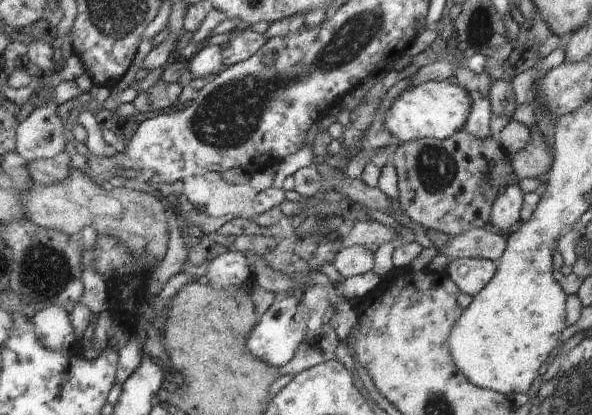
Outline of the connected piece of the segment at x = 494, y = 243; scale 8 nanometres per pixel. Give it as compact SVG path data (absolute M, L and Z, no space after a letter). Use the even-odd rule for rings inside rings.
M482 227L451 237L450 243L437 249L439 254L446 254L452 260L470 257L498 264L506 245L506 238L500 233L486 231Z

